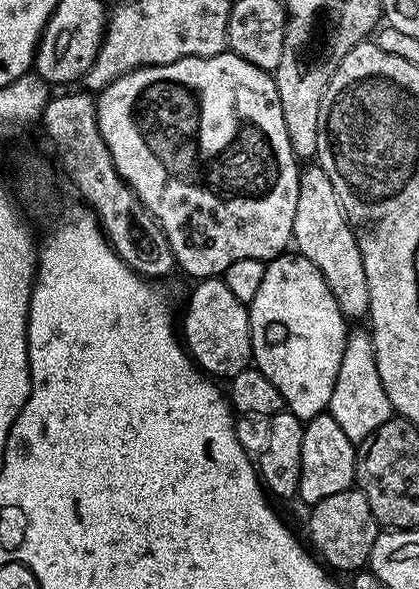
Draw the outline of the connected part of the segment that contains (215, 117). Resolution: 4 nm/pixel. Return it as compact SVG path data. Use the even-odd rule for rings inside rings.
M229 49L212 57L189 55L168 65L142 67L139 71L129 71L126 75L121 75L97 96L96 106L100 137L104 137L104 145L108 145L108 153L120 177L134 190L136 197L148 209L148 213L152 213L152 217L168 237L168 245L174 254L175 264L179 268L183 267L191 275L191 280L221 277L228 269L228 265L232 265L232 261L241 261L244 257L272 260L291 246L292 217L296 217L300 163L294 158L294 150L288 141L288 129L284 129L284 113L280 109L280 97L276 93L271 72L244 61L244 57L234 54Z

